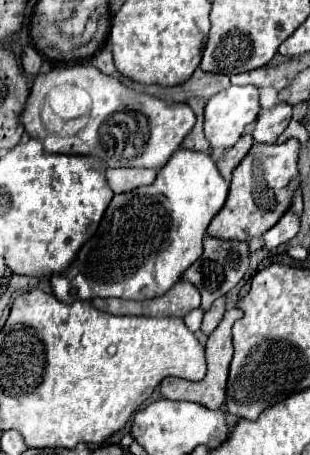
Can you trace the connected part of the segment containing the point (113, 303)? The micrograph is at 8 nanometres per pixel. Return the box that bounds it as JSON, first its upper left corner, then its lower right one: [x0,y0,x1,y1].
[92,281,200,317]

